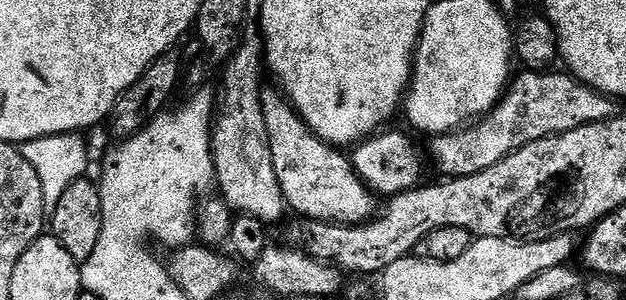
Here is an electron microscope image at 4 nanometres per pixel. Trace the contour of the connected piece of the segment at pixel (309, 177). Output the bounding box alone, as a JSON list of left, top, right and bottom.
[260,86,378,227]

